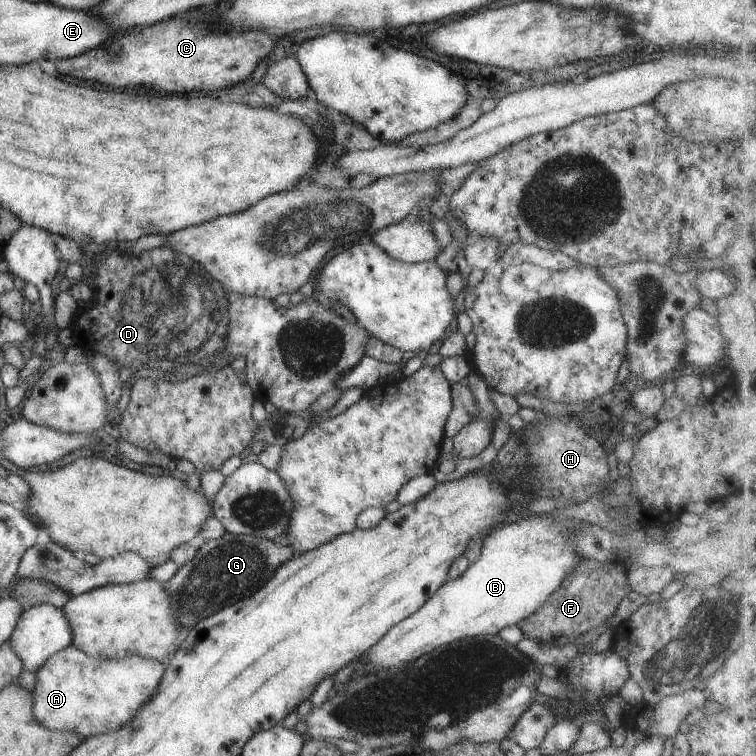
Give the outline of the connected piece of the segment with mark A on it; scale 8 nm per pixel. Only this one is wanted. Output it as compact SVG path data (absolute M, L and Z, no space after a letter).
M69 645L51 654L36 670L35 684L30 692L31 714L35 722L47 730L73 732L84 739L97 734L107 734L129 722L139 712L139 708L147 702L147 698L155 694L155 688L159 686L163 672L164 665L157 660L135 655L117 660L93 658L83 654L75 646Z

